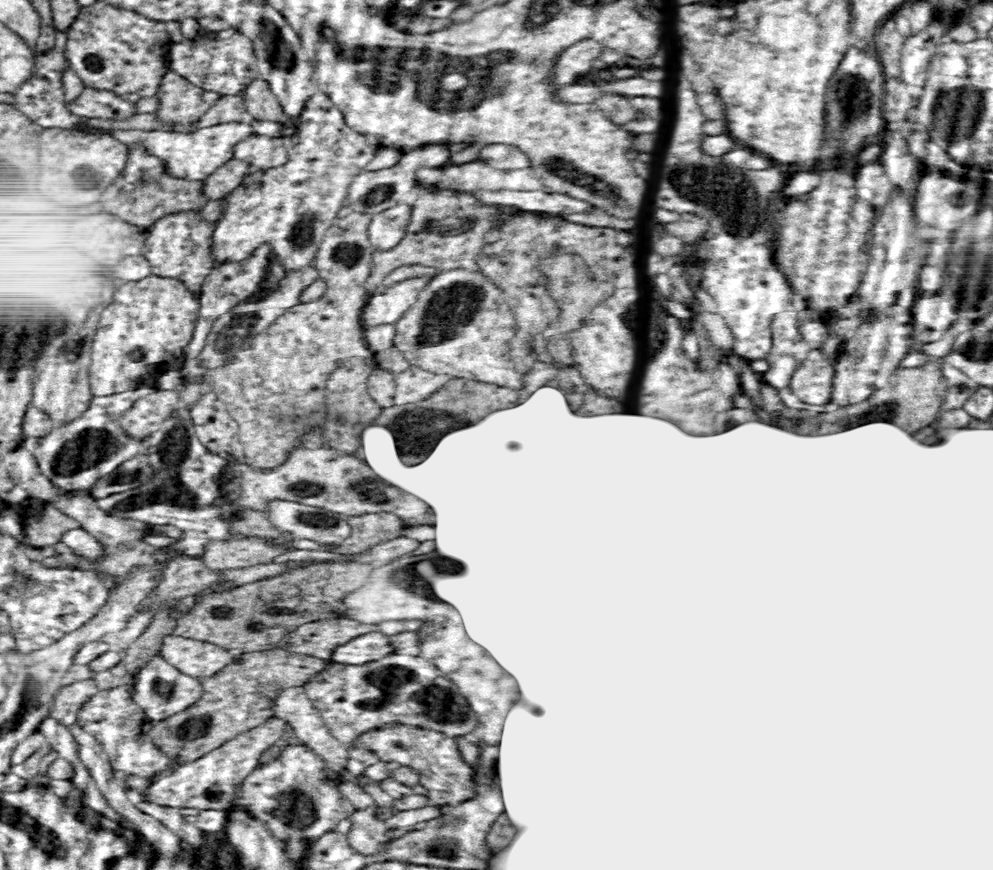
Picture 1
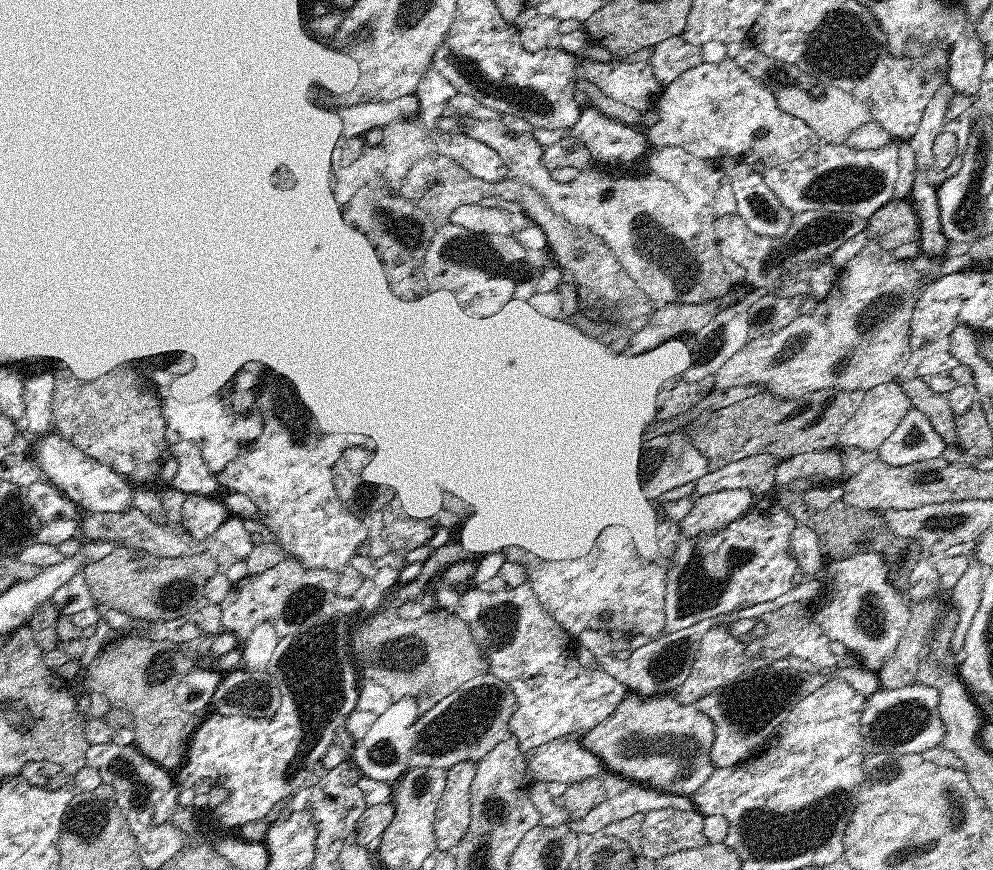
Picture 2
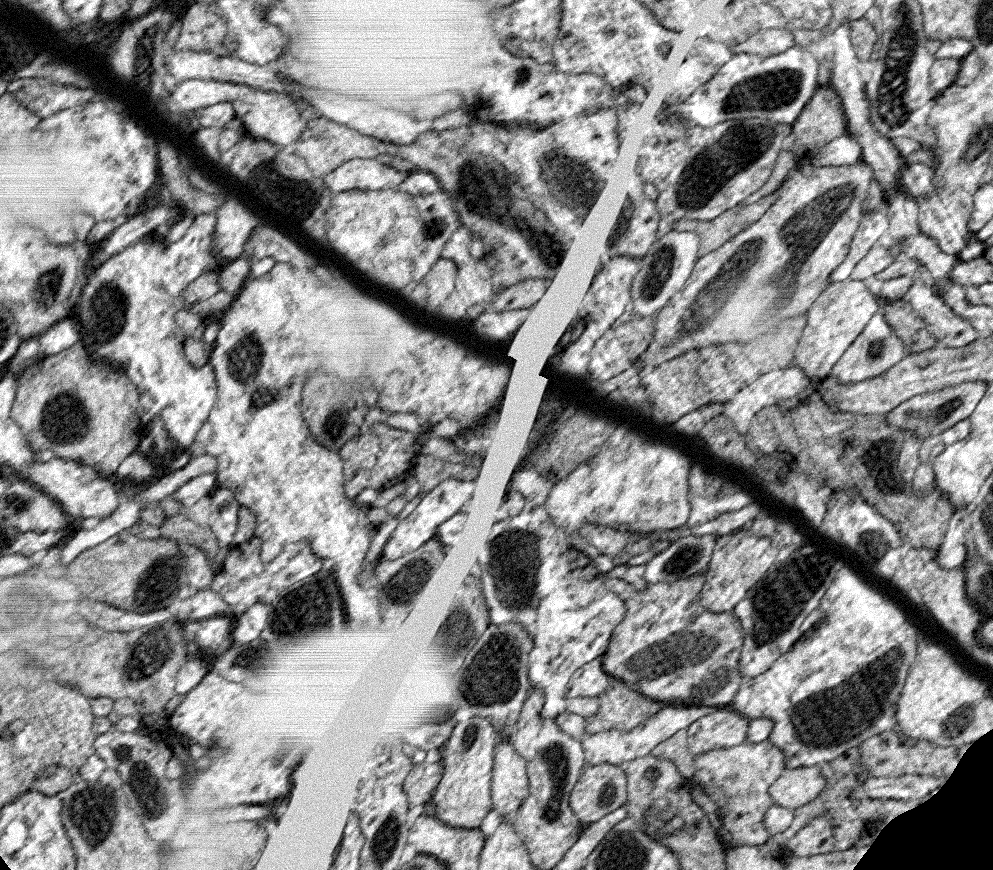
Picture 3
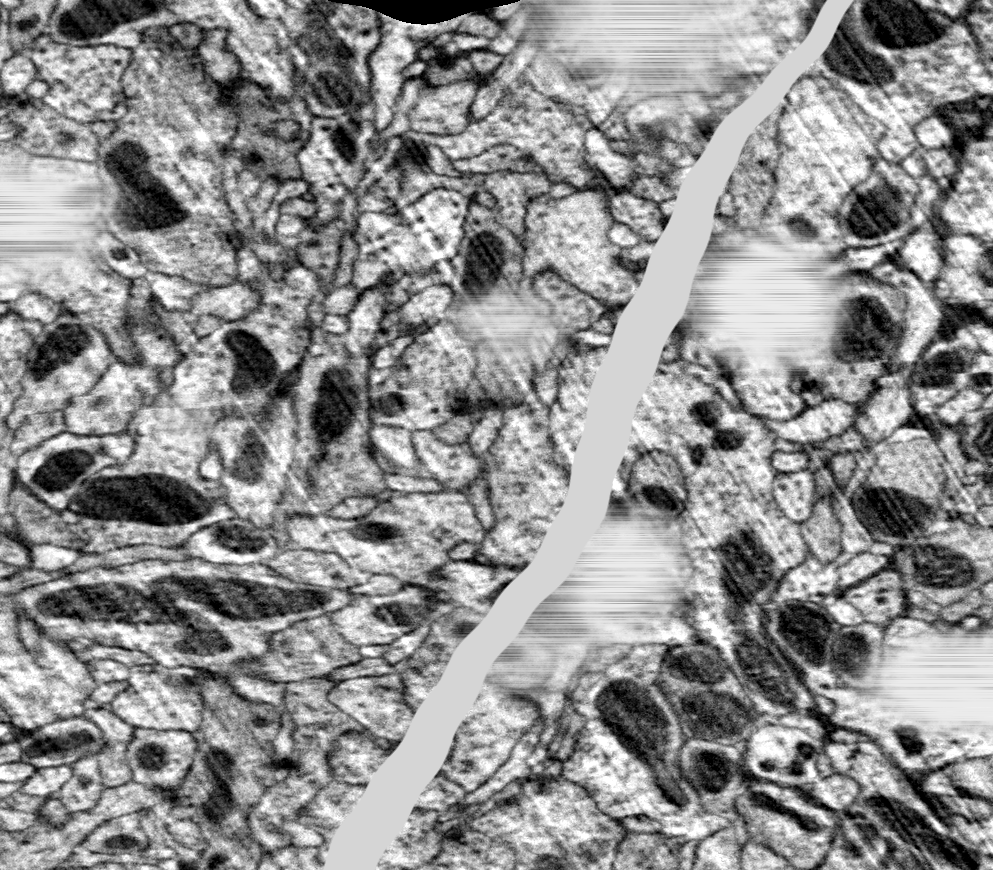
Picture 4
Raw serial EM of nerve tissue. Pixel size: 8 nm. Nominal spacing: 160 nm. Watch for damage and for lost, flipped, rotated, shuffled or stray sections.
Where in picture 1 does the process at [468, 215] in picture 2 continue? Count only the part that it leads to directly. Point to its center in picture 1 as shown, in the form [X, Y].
[386, 308]

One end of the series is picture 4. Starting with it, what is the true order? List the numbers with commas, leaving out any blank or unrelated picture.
4, 3, 2, 1

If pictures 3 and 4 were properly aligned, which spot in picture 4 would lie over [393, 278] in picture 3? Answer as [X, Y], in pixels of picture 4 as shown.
[448, 408]

